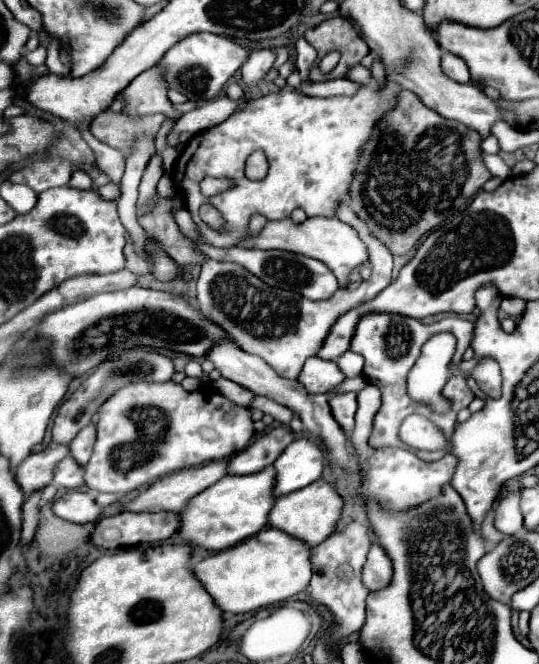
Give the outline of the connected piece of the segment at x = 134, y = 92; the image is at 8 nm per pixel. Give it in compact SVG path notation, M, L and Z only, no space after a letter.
M157 65L135 77L135 81L125 89L125 111L131 115L163 113L178 120L182 114L173 109L173 103L167 97L167 81L163 77L165 73Z

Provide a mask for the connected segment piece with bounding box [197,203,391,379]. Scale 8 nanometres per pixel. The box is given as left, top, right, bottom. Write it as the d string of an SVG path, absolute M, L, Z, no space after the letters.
M341 203L337 219L355 227L359 237L365 241L367 249L371 251L373 275L371 279L363 281L355 291L339 289L329 301L311 301L307 297L301 297L299 293L269 287L267 283L263 283L259 277L255 277L237 263L221 263L205 259L201 267L201 277L197 281L199 311L209 321L219 325L227 333L227 337L231 337L231 341L235 341L243 351L261 357L285 379L299 377L305 361L309 357L315 357L323 347L323 341L329 335L331 325L337 321L339 315L347 313L351 307L359 303L377 297L389 285L391 279L391 253L387 251L387 247L383 247L383 243L379 243L379 239L371 235L367 225L353 213L353 209Z

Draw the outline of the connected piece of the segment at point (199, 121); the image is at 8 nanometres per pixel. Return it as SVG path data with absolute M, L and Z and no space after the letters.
M223 95L223 97L217 97L215 101L207 101L203 103L201 107L185 113L177 123L175 123L173 129L171 129L167 136L167 143L176 147L178 144L178 137L181 133L191 133L191 135L197 135L201 131L207 131L219 123L223 123L227 117L231 117L235 113L235 109L243 103L247 103L249 97L241 97L239 101Z

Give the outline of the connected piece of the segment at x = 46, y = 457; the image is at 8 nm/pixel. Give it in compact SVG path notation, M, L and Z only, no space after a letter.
M47 445L45 451L29 455L21 467L15 469L15 481L23 489L25 495L31 495L35 491L45 489L53 481L53 469L59 459L63 459L69 453L69 447L63 445Z

